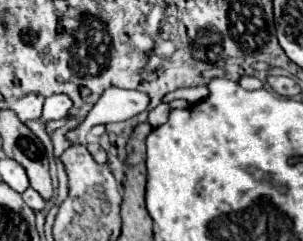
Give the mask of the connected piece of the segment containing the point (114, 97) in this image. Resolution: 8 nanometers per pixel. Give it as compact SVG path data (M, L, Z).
M108 88L96 106L90 110L86 120L68 132L68 138L74 144L88 144L88 132L96 124L110 124L134 118L136 114L144 112L150 104L150 96L138 90L122 90L122 88Z

